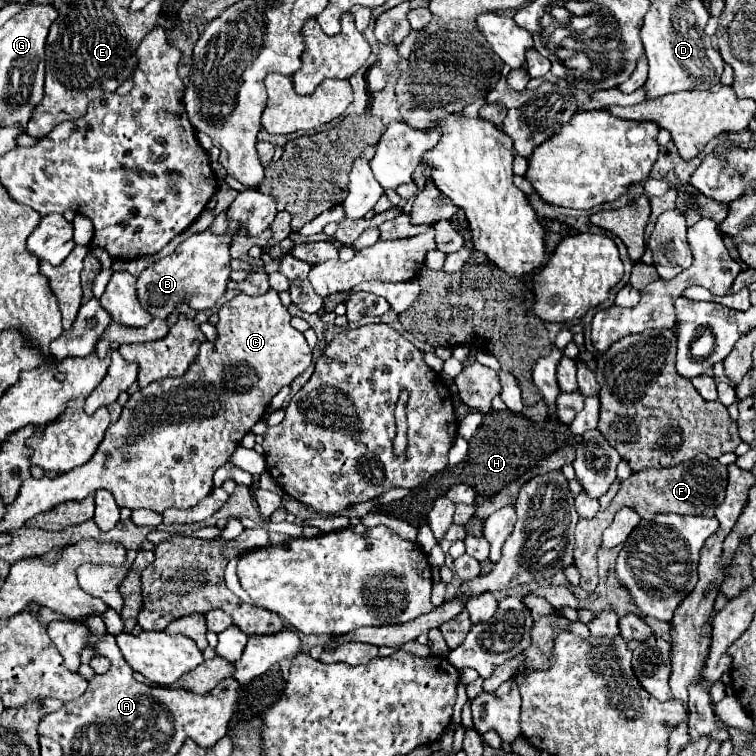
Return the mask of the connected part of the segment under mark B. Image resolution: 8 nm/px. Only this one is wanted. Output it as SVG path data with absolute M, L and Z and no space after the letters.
M209 229L187 237L171 255L149 265L137 279L137 295L141 305L153 315L167 319L173 307L187 303L195 311L213 309L215 303L223 297L229 281L229 247L231 247L233 231L223 235L215 235Z

